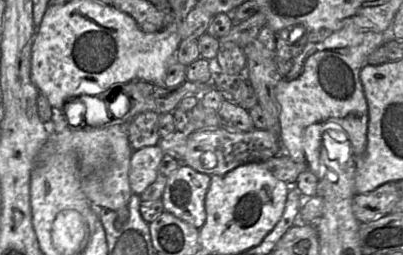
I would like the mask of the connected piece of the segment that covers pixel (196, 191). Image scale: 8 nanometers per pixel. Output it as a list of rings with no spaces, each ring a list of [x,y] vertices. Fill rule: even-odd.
[[[180,166],[168,178],[161,201],[164,211],[200,229],[206,221],[205,197],[211,176]]]

